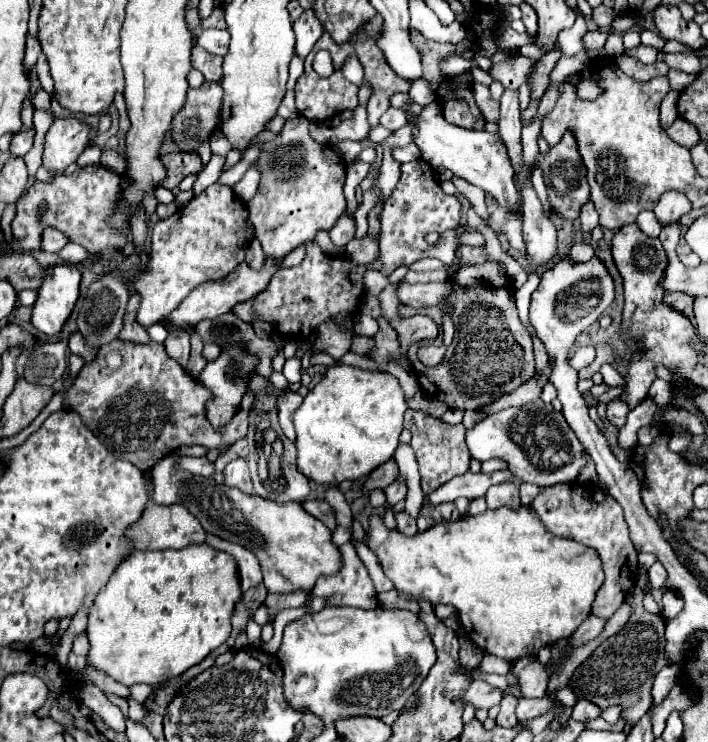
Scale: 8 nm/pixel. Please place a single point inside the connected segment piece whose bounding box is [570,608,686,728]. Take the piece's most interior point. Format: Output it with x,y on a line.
620,671

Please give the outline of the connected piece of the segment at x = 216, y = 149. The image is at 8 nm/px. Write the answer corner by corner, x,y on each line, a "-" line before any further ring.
216,132
216,136
212,138
210,142
210,148
212,148
212,154
218,154
218,156
226,156
230,152
230,142
222,136
222,132

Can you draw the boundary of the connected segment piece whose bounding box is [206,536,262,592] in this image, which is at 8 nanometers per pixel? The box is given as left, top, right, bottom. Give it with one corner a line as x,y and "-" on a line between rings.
206,536
206,542
208,542
208,546
216,548
216,550
224,550
226,554
230,554
236,560
238,576
240,576
240,590
242,592
246,592
248,588
252,588
252,586
262,582
260,564
258,564
256,556
250,550
246,550
240,544
232,544
232,542
220,540
218,536

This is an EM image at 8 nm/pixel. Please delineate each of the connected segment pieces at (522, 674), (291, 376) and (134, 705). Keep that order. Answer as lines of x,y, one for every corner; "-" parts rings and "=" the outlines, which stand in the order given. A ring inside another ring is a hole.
528,656
528,658
514,662
512,674
516,676
516,680
520,684
522,696
538,696
540,698
542,694
546,694
548,676
544,672
544,666
540,666
540,662
536,658
=
294,356
294,358
288,358
282,372
284,372
284,376
286,376
286,380
288,380
290,384
300,382
300,376
302,376
302,364
300,364
300,360
298,360
296,356
=
128,700
128,706
130,706
130,710
128,710
128,718
130,720
134,720
134,722
142,722
142,718
146,716
146,708
144,708
144,704
142,702
136,702
136,700

